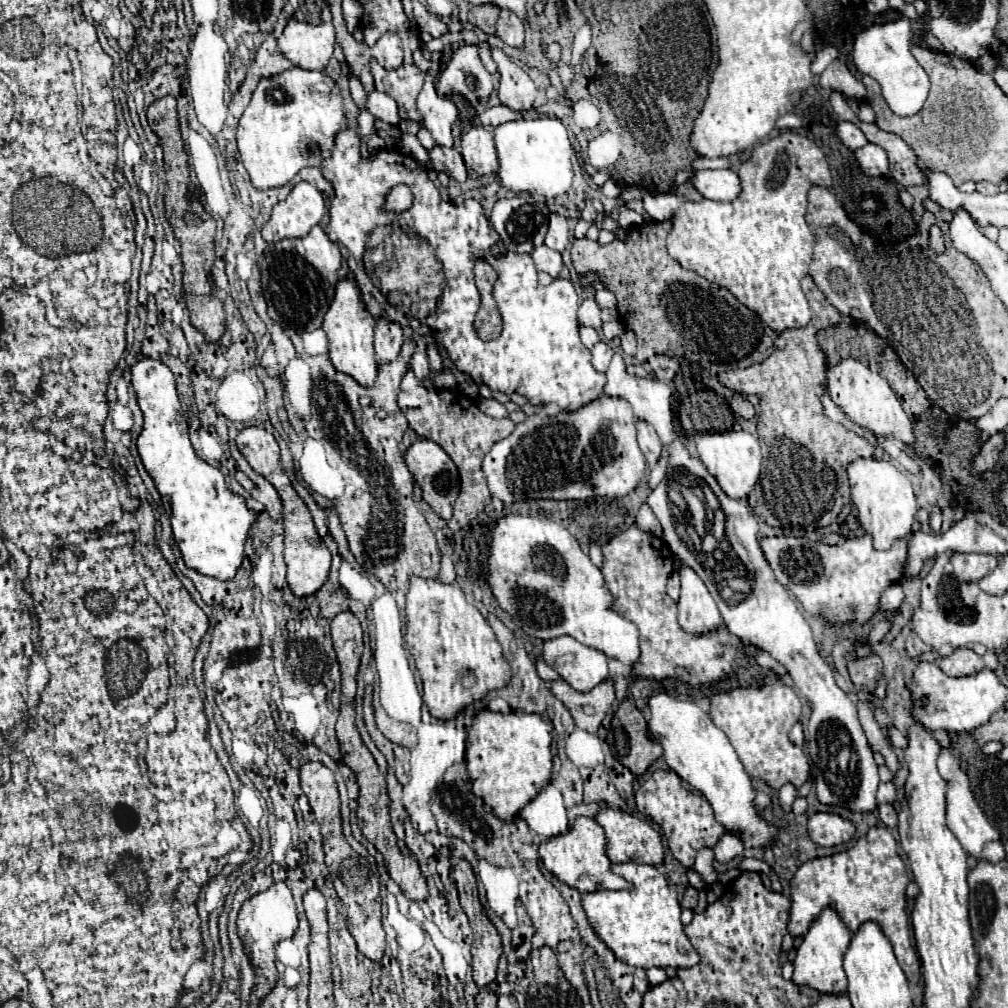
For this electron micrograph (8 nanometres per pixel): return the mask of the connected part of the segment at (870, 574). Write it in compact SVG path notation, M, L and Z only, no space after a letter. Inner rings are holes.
M868 534L846 540L840 546L828 546L808 538L770 536L760 538L760 548L776 580L800 600L806 612L828 622L856 620L864 624L878 610L882 590L900 580L906 562L906 540L898 540L886 552L878 552Z

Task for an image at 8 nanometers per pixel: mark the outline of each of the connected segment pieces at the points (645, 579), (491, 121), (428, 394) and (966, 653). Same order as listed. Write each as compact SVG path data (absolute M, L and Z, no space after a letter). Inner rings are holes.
M634 524L620 536L614 536L610 542L602 544L602 554L604 554L602 574L606 580L608 592L614 596L614 610L620 616L626 616L626 620L634 622L640 632L640 656L632 664L632 670L630 670L632 678L654 678L654 680L678 678L690 686L710 686L718 678L732 674L736 666L754 664L754 660L750 660L740 650L740 640L734 634L730 634L726 628L718 632L710 632L708 636L692 636L678 626L676 602L670 600L670 596L666 594L666 582L670 574L674 572L674 560L672 560L670 548L666 548L662 538L644 532L638 524Z
M502 104L488 108L484 114L476 116L476 122L482 126L488 126L488 128L496 128L498 124L512 122L512 120L520 120L520 114L516 114L514 110L510 110L508 106L502 106Z
M408 370L406 376L402 378L400 384L400 394L398 394L398 406L408 418L410 428L428 440L434 440L456 464L460 472L460 496L454 504L454 514L452 520L448 522L450 530L462 530L470 520L474 520L484 506L490 502L490 490L486 486L486 478L482 472L482 460L486 452L500 442L502 438L510 436L514 430L514 422L510 418L490 418L482 414L476 406L474 400L464 396L462 392L456 390L434 390L434 388L422 388L420 380Z
M958 648L950 656L942 658L938 666L942 668L944 674L954 676L954 678L960 678L960 676L970 676L970 674L980 672L984 668L984 662L970 648Z

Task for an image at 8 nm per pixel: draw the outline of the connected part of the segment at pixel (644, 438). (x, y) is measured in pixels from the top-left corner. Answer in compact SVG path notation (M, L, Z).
M638 420L636 430L638 430L640 450L644 452L648 464L656 464L658 458L660 458L660 452L662 452L662 442L658 440L658 434L656 434L654 428L650 428L650 424L646 424L644 420Z

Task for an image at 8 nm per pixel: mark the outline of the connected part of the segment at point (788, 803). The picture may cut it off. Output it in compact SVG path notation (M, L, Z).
M784 784L784 786L780 788L780 792L778 792L778 802L780 802L780 806L784 811L792 811L792 804L794 804L796 796L798 796L798 792L796 792L796 788L794 788L792 784Z

